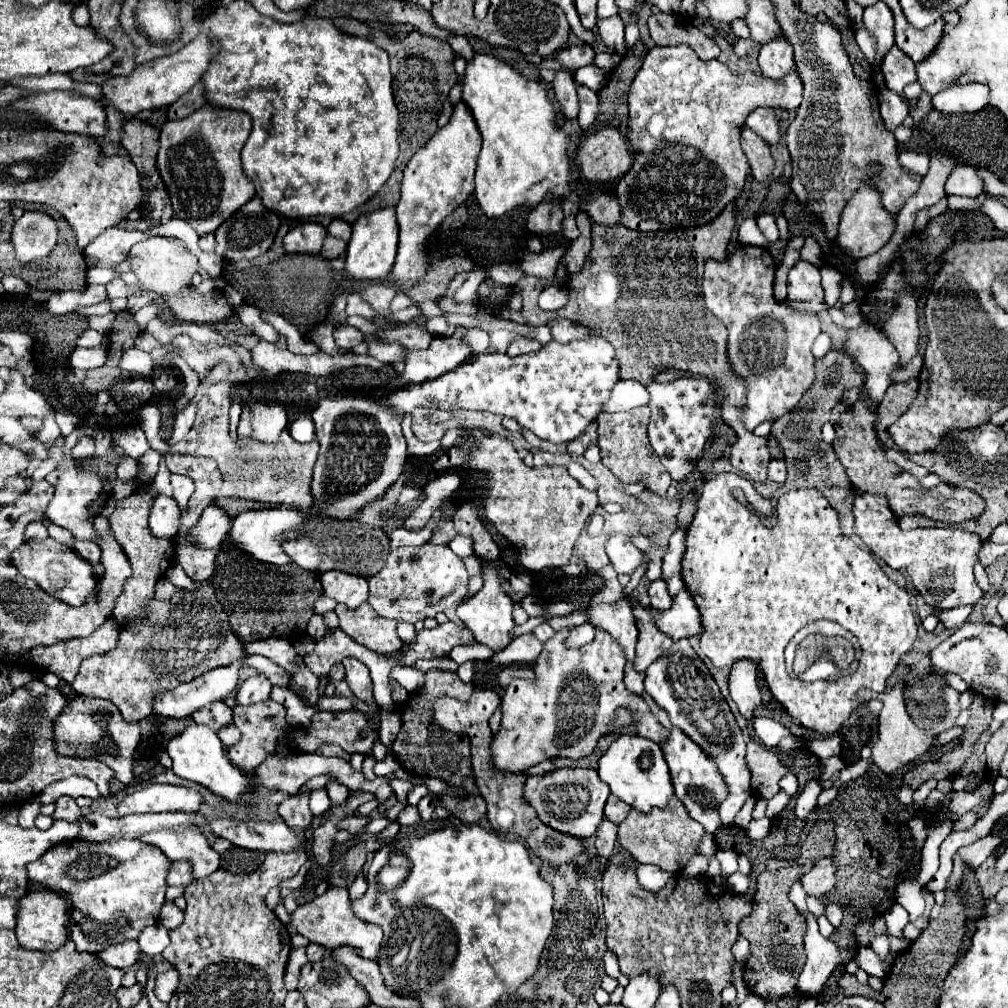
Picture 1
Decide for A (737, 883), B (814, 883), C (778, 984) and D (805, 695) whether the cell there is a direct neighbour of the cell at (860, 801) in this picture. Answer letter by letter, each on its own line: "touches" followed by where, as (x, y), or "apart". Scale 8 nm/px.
A: touches (748, 884)
B: touches (834, 873)
C: touches (756, 881)
D: apart

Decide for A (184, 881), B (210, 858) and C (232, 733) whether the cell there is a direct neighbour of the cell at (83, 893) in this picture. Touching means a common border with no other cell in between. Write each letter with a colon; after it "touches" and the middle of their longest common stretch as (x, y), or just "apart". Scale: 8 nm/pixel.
A: touches (168, 873)
B: touches (158, 847)
C: apart

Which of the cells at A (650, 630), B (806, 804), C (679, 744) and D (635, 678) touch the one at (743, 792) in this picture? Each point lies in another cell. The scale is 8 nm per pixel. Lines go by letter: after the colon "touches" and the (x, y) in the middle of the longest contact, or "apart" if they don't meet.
A: touches (659, 656)
B: apart
C: touches (714, 766)
D: touches (643, 682)

